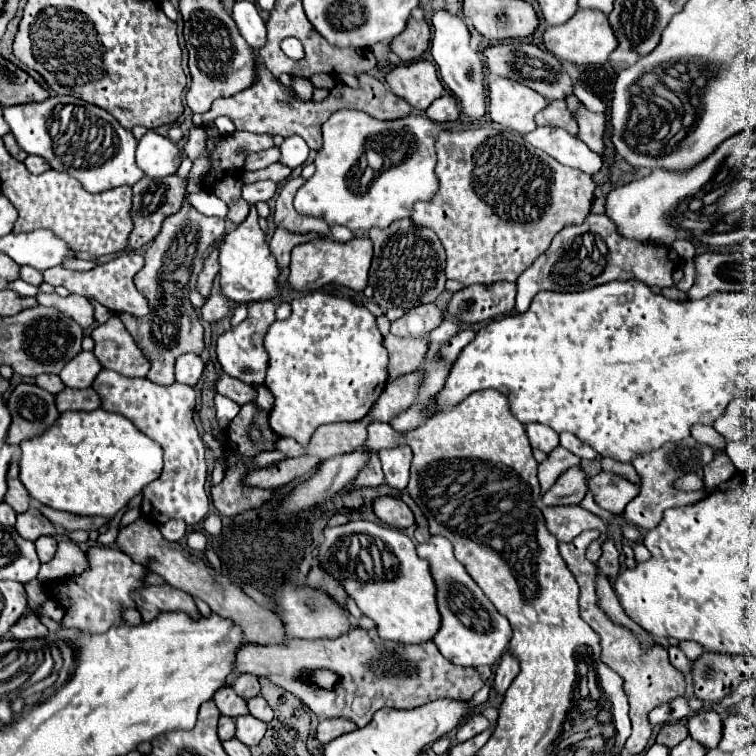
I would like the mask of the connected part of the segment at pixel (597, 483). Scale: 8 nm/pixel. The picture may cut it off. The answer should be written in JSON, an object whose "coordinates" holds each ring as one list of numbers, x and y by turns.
{"coordinates":[[615,473,595,475,589,479,589,489,595,495,595,503,613,515,621,515,627,503,639,495,639,485]]}

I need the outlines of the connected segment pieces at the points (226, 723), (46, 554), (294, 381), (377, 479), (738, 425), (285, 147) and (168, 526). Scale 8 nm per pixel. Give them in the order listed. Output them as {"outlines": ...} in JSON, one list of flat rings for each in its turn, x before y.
{"outlines":[[[221,717,219,719,219,739,227,741,235,737,235,721,229,717]],[[41,537,35,541,37,545,37,555,41,559,41,563,47,563,55,557,55,551,57,551,57,541,53,537]],[[315,291,293,299,291,307,289,319,275,321,265,337,265,349,269,353,265,385,275,397,269,423,279,437,293,437,301,445,307,445,319,425,359,421,369,413,387,385,387,349,383,347,383,335,375,325,375,317,345,297]],[[377,453,369,457,369,461,365,463,365,467,359,471,357,479,355,479,355,485,357,487,377,487,383,483,383,469,381,469,381,463,379,463,379,457]],[[737,397,733,399,725,413,713,423,713,427,725,437,725,441,741,441,745,437,745,405,747,405,747,397]],[[298,135,287,137,281,147,281,157,279,157,279,163,283,163,285,167,289,169,297,169,297,167,303,167,307,157,309,157,309,147,303,138]],[[167,521,167,523,159,525,159,531,163,533,163,537,165,537,167,541,178,542,179,539,185,535,187,525,185,525,183,521]]]}

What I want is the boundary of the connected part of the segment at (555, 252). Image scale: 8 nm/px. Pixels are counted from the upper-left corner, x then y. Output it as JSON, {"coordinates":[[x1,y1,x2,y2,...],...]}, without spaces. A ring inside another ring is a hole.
{"coordinates":[[587,215,587,219,581,225,569,225,565,229,561,229,555,235,551,247,541,257,537,257,529,269,525,269,519,275,515,309,519,313,525,313,529,309,535,293,539,293,543,289,549,289,549,291,585,291,585,289,591,289,591,287,597,287,597,285,603,285,609,281,629,281,629,279,637,279,641,283,649,285,651,289,673,287,671,273,679,265,681,265,681,257,677,255,677,251,673,247,641,243,637,239,623,239,623,235,619,235,615,223,607,215]]}

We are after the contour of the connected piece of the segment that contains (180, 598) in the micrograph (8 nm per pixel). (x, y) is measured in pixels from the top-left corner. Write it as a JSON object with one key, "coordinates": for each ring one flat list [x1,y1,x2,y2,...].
{"coordinates":[[169,585,139,587,131,593,131,599,135,601,135,607,141,613,143,621,151,621,161,611,187,611,193,617,199,615,191,595]]}

